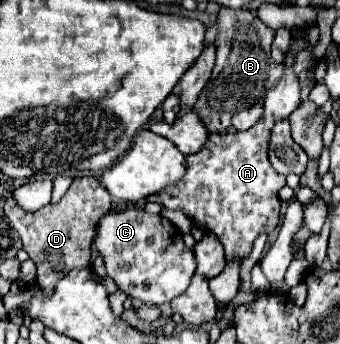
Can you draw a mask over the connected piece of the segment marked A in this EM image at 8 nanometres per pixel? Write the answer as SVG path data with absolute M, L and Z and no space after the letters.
M309 22L305 28L293 34L293 42L285 54L285 72L281 80L265 94L265 112L261 120L245 132L211 134L199 152L185 158L185 176L177 184L167 186L163 192L149 198L149 202L157 202L165 208L183 210L193 222L197 220L203 230L215 232L225 246L227 260L231 260L235 254L247 256L253 248L253 240L261 232L273 232L273 228L279 224L281 202L277 192L285 186L285 176L277 174L267 160L269 128L273 128L277 120L285 120L297 108L297 104L301 104L299 78L293 72L293 60L307 48L307 30L313 24L315 22Z

